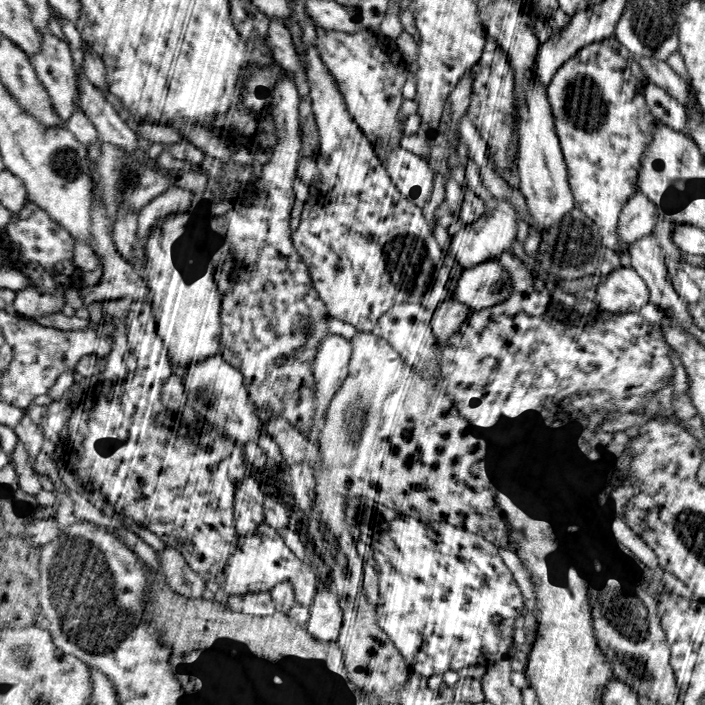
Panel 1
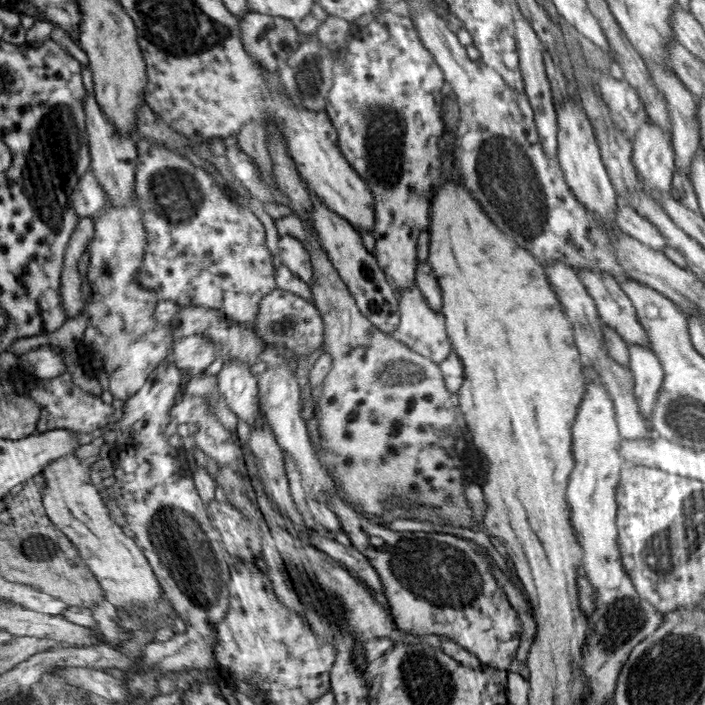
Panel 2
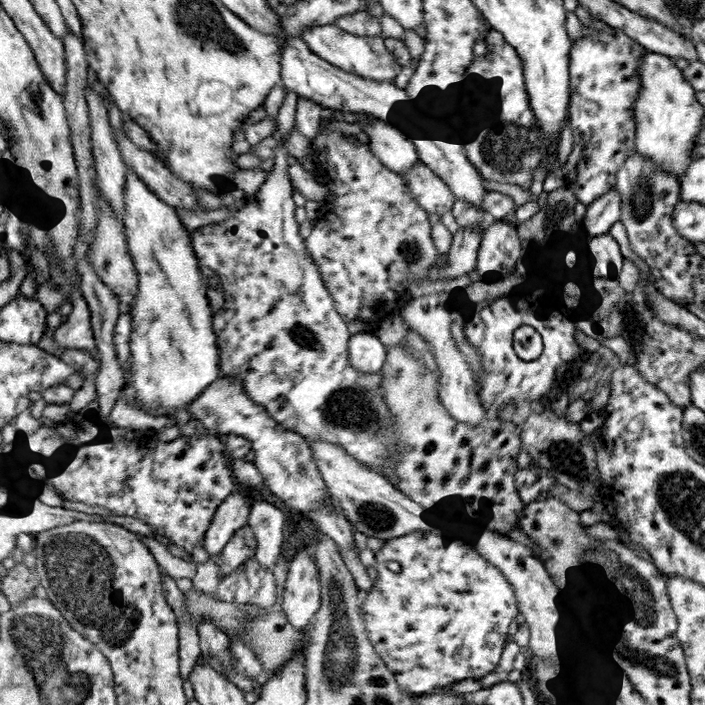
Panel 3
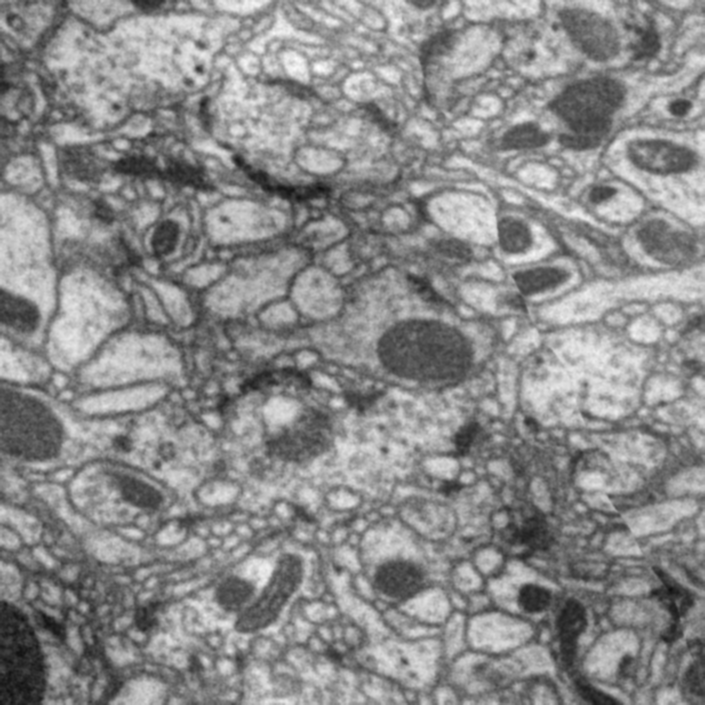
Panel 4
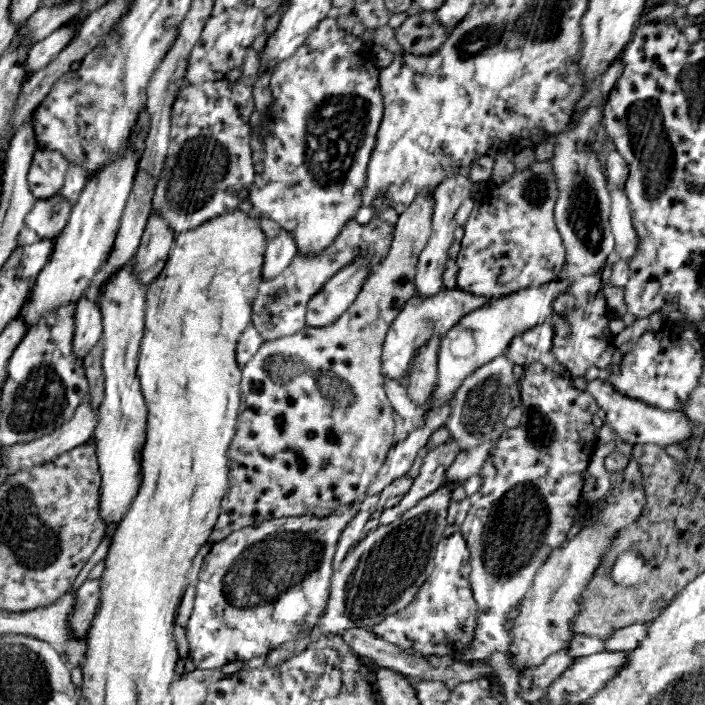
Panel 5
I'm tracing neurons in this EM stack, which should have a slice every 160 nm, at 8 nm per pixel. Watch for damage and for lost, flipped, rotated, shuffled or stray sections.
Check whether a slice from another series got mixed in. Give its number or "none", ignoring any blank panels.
4

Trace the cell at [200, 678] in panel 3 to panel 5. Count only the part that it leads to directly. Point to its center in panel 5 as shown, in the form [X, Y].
[543, 626]

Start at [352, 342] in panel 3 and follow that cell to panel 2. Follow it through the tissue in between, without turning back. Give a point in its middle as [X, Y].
[284, 321]

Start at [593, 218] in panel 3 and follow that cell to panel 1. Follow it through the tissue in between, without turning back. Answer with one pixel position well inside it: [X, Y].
[637, 218]

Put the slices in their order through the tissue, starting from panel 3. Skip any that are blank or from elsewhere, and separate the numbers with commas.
3, 1, 5, 2

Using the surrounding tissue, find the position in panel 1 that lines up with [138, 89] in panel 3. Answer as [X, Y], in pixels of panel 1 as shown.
[147, 104]

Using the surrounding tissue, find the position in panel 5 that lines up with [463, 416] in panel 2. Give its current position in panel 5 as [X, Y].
[240, 406]

